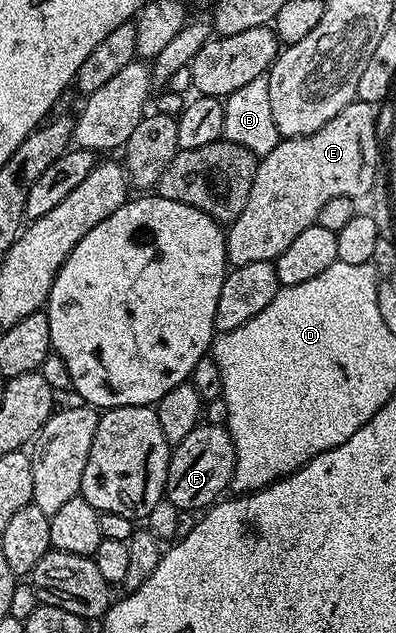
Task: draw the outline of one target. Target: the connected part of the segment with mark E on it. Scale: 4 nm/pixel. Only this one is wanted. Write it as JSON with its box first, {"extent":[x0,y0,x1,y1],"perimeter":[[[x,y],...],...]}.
{"extent":[225,99,380,266],"perimeter":[[[355,99],[340,111],[340,115],[328,119],[320,131],[312,131],[303,137],[287,137],[279,140],[278,145],[268,155],[263,156],[256,167],[256,175],[252,179],[252,191],[248,191],[248,203],[244,203],[244,211],[237,221],[225,230],[226,260],[231,266],[244,263],[274,262],[304,231],[304,227],[316,224],[320,215],[320,207],[328,203],[328,199],[348,197],[365,198],[373,187],[376,169],[380,166],[378,159],[378,112],[372,103]]]}

